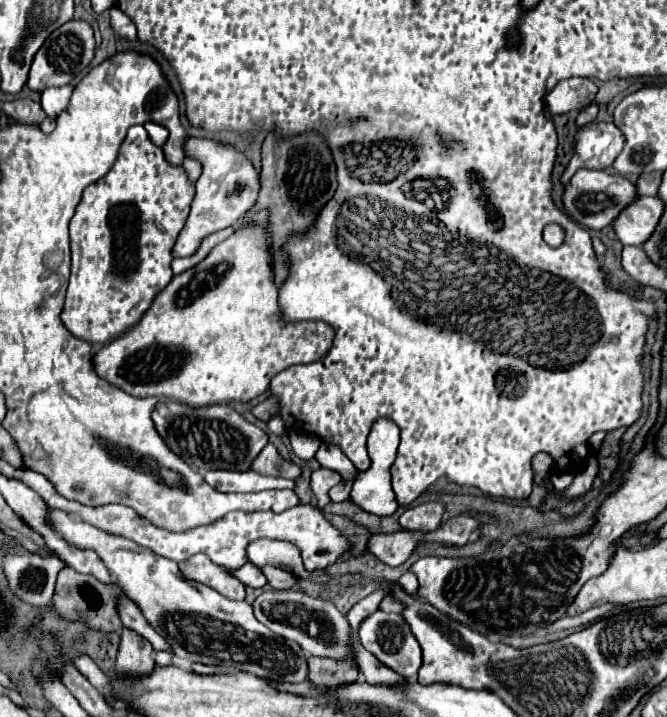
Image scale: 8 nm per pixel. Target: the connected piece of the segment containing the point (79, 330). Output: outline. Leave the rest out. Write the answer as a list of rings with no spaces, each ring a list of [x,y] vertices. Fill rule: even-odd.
[[[134,125],[120,147],[116,163],[102,179],[84,191],[78,211],[70,221],[72,273],[62,311],[62,321],[70,333],[78,339],[92,341],[94,345],[104,345],[142,319],[142,313],[152,305],[154,295],[158,295],[172,279],[172,247],[186,223],[192,197],[194,183],[186,177],[182,165],[170,165],[164,159],[162,148],[150,141],[146,129],[142,125]]]

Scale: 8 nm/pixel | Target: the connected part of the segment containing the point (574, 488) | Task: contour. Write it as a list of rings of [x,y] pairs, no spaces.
[[[594,457],[594,461],[590,461],[588,467],[586,467],[580,475],[574,477],[574,483],[572,483],[562,495],[566,495],[566,497],[578,497],[578,495],[584,495],[584,493],[592,487],[596,475],[598,475],[598,457]]]

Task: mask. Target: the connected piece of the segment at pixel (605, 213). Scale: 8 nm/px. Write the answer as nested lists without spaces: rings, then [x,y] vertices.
[[[578,169],[564,189],[566,213],[580,225],[594,231],[608,227],[614,221],[614,217],[618,217],[618,213],[622,213],[622,209],[626,209],[626,205],[632,205],[636,199],[638,191],[634,183],[630,183],[622,175],[608,175],[596,169]]]

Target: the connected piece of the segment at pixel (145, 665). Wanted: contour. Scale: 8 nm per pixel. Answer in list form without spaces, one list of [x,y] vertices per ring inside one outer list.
[[[124,629],[114,673],[134,673],[134,677],[142,677],[150,673],[150,669],[154,669],[152,645],[138,633]]]

